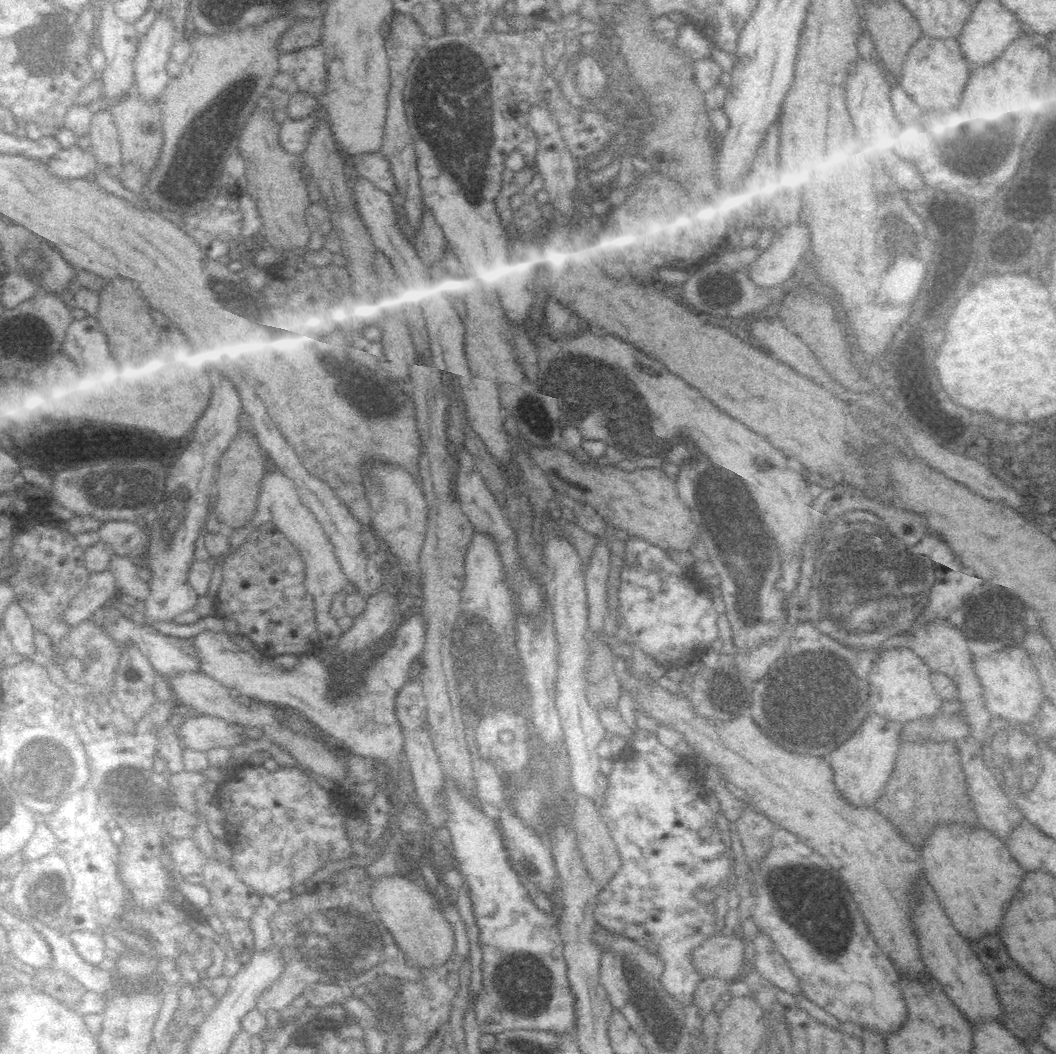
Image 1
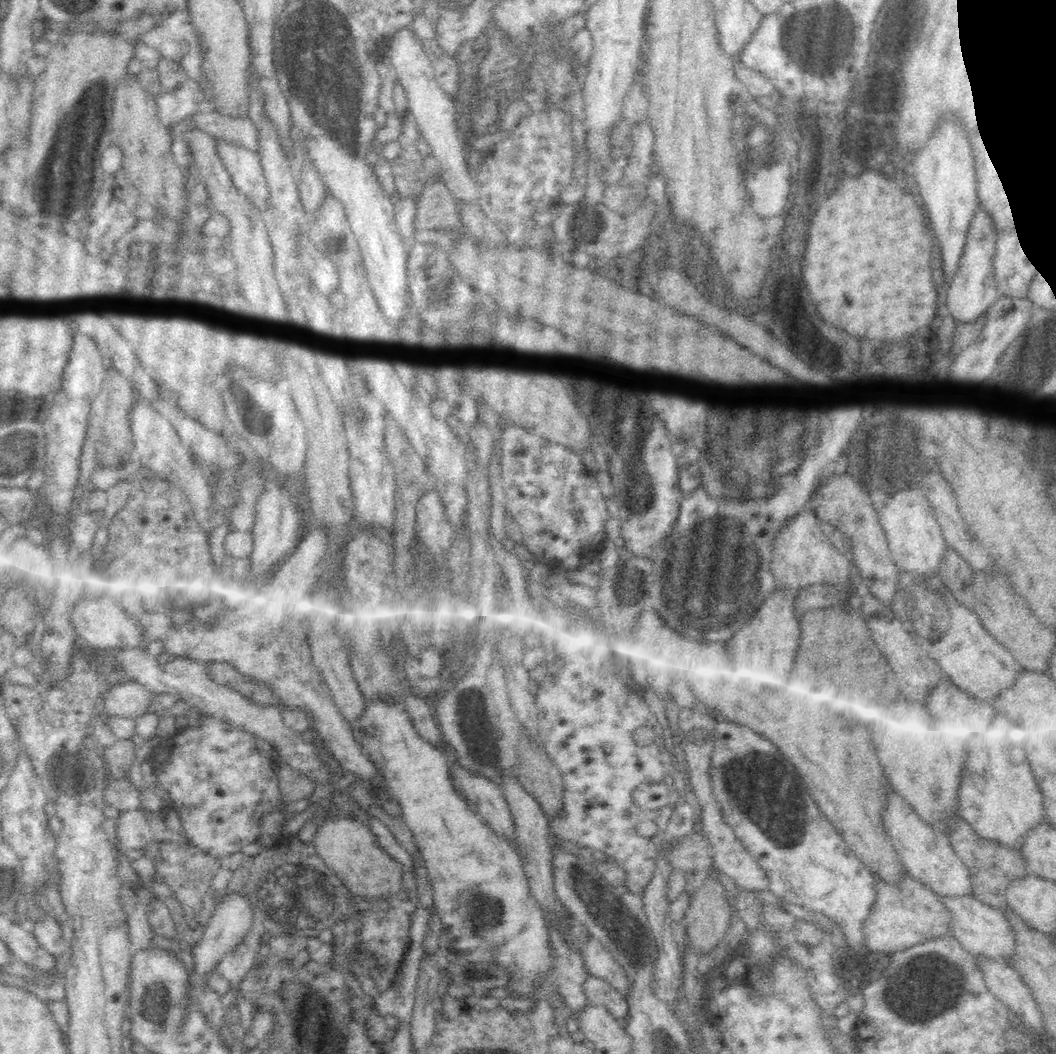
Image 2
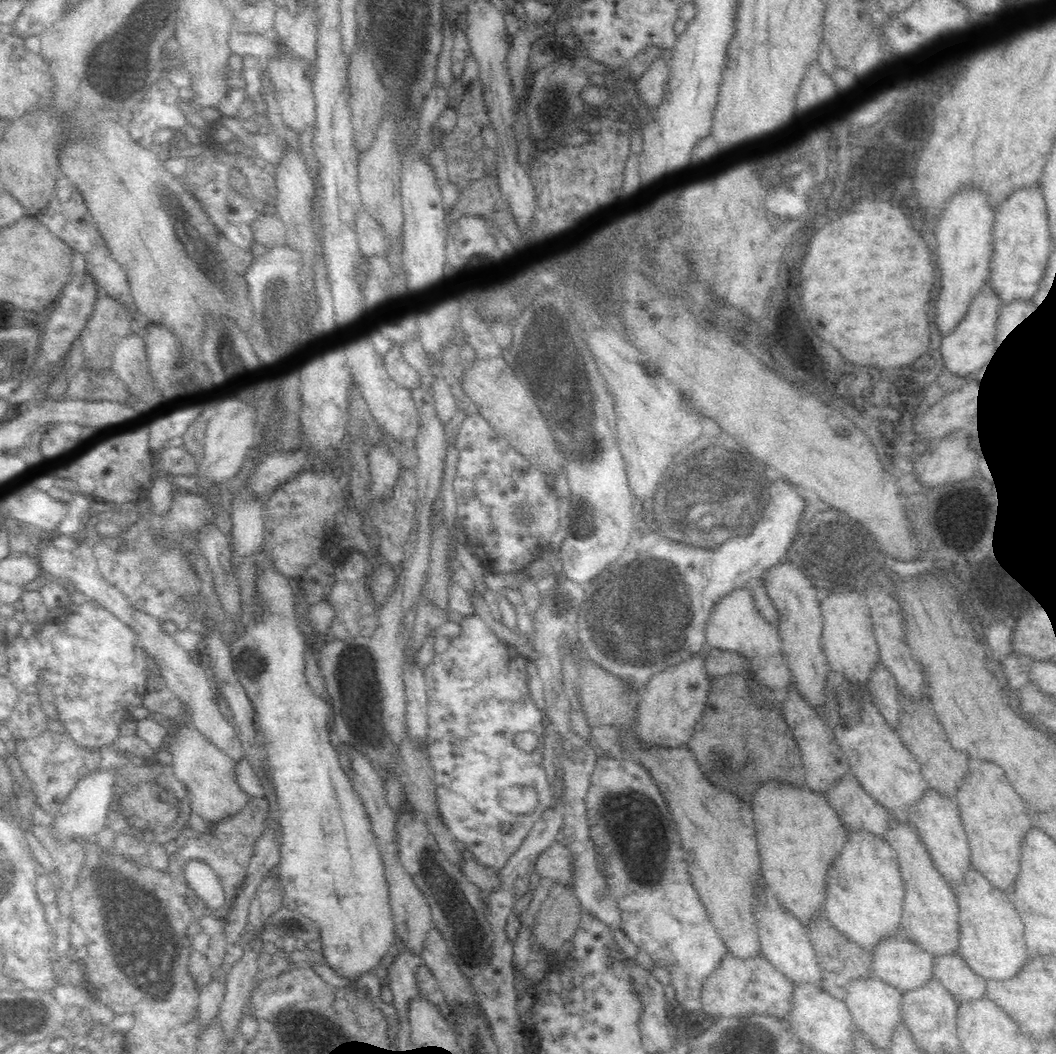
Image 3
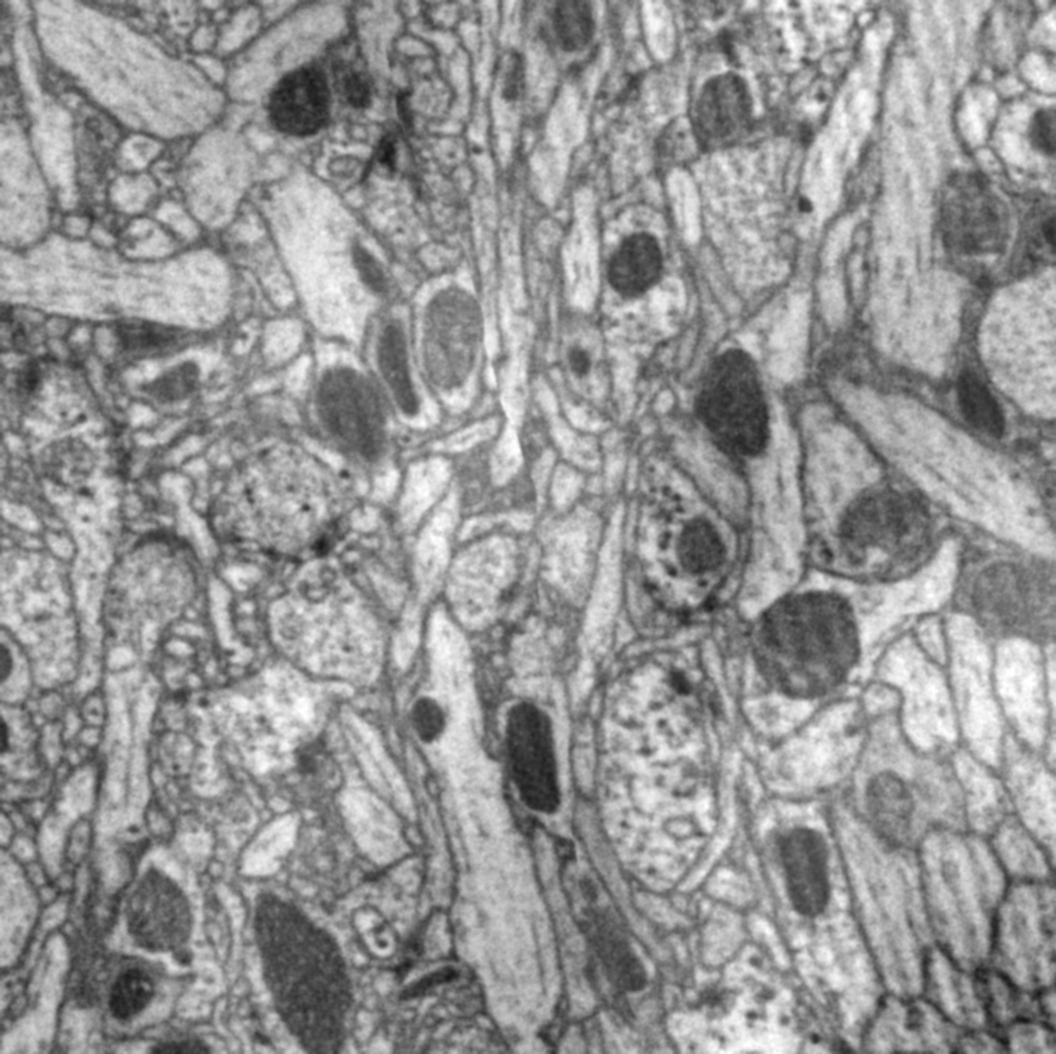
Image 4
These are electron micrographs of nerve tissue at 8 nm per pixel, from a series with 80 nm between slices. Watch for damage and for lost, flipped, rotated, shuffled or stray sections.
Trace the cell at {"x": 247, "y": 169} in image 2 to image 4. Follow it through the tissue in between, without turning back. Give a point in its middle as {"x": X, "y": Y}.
{"x": 453, "y": 63}

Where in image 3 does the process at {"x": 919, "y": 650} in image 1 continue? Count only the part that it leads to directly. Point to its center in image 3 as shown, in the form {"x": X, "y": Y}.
{"x": 800, "y": 626}

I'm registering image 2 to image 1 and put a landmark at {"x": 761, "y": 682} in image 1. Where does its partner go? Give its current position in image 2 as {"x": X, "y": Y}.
{"x": 660, "y": 567}

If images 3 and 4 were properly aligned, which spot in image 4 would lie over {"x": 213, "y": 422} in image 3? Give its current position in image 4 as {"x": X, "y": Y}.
{"x": 400, "y": 487}

